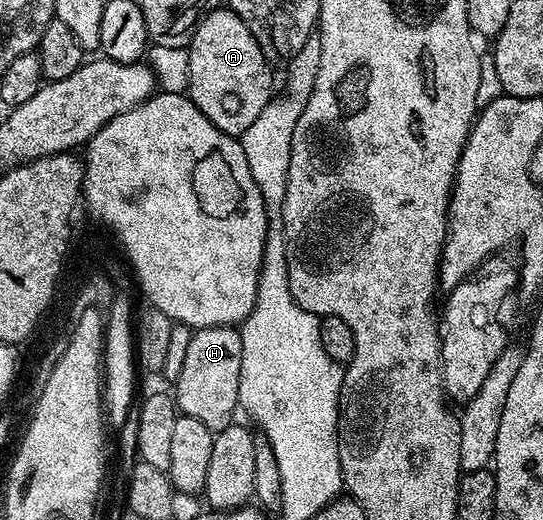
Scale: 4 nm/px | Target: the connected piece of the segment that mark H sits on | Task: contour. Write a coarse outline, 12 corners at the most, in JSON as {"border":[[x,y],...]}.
{"border":[[199,327],[172,391],[181,414],[235,422],[242,333]]}

